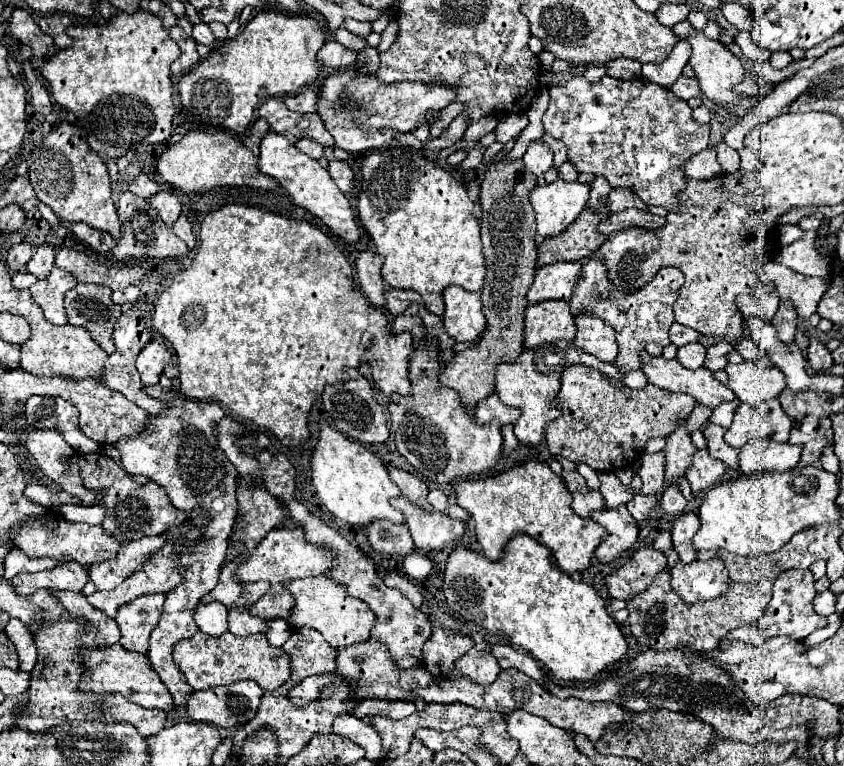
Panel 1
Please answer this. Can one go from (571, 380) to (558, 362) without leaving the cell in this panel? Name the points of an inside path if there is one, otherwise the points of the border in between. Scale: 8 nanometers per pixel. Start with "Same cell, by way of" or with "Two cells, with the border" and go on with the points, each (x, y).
Two cells, with the border (545, 441), (546, 427), (563, 414), (557, 405), (557, 395), (560, 391), (562, 374), (568, 368), (580, 365), (595, 368), (605, 375)

